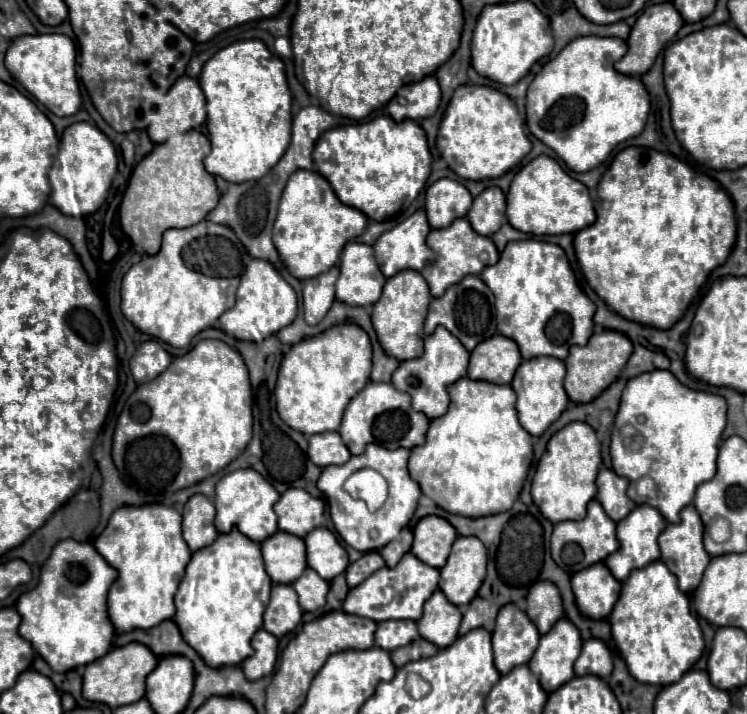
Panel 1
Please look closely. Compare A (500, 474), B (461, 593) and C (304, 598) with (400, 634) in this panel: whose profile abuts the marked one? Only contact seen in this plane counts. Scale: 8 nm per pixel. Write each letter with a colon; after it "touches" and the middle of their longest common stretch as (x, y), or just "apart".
A: apart
B: apart
C: apart

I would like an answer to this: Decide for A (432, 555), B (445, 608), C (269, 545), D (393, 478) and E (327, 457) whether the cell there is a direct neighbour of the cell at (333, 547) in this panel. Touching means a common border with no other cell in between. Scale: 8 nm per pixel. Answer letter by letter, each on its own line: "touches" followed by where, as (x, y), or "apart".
A: apart
B: apart
C: touches (305, 552)
D: touches (337, 536)
E: apart

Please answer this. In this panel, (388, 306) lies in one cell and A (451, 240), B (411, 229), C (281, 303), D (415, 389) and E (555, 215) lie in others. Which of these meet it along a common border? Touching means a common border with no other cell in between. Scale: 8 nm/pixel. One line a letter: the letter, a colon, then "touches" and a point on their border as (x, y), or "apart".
A: touches (426, 282)
B: touches (402, 271)
C: apart
D: touches (417, 356)
E: apart

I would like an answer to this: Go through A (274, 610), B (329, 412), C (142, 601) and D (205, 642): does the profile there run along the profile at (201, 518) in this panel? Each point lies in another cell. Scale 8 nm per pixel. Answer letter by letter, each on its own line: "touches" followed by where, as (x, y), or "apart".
A: apart
B: apart
C: touches (182, 533)
D: touches (208, 545)

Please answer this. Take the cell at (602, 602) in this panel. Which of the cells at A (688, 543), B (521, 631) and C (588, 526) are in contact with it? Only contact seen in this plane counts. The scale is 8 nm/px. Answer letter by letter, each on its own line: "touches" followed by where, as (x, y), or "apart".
A: apart
B: apart
C: touches (587, 566)

